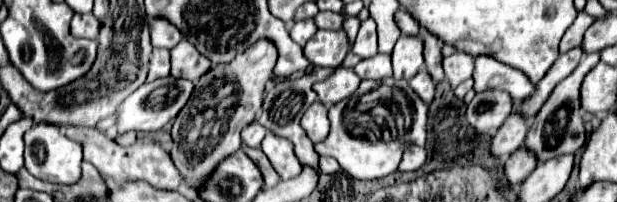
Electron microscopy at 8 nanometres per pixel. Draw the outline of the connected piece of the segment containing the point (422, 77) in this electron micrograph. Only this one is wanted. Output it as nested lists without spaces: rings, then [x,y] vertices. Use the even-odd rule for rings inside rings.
[[[421,69],[411,81],[409,81],[409,85],[413,87],[413,91],[425,101],[425,103],[431,103],[433,101],[433,97],[435,97],[435,81],[431,79],[431,75],[425,71],[425,69]]]

